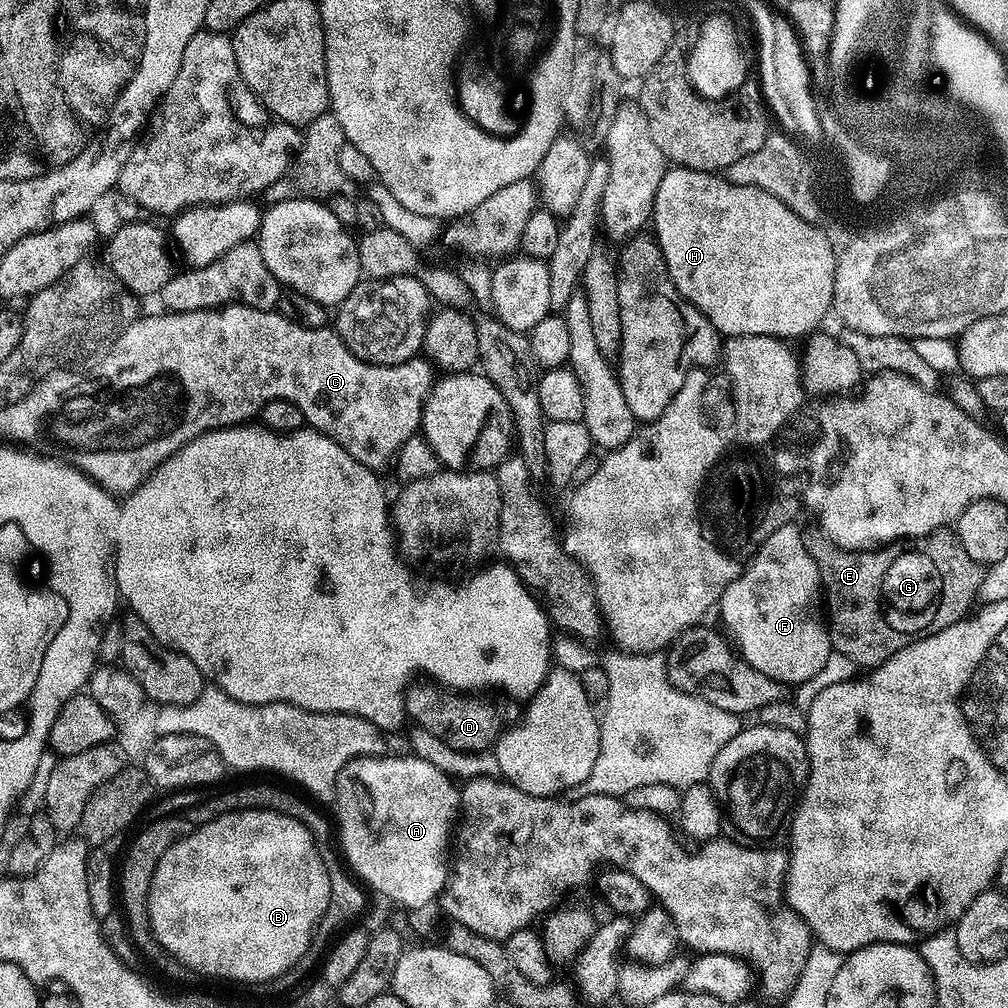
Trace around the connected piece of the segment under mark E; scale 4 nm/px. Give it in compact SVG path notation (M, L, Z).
M941 530L938 532L931 532L929 538L932 540L932 554L936 556L936 564L940 566L940 592L936 596L942 596L942 600L932 600L930 610L926 616L922 618L910 618L912 622L904 622L904 624L912 624L912 628L908 630L900 630L900 628L888 628L886 616L882 616L880 610L880 602L878 602L878 618L870 616L872 610L868 612L866 606L866 614L864 614L864 594L866 598L876 598L880 592L880 576L882 576L882 556L884 556L884 546L875 550L861 550L859 552L847 552L845 548L839 548L836 544L829 542L827 536L823 534L816 534L813 540L807 541L810 554L814 558L814 562L820 571L820 583L822 585L823 595L826 597L826 623L828 625L828 636L832 640L832 650L838 651L841 654L846 654L847 657L852 658L856 665L861 669L871 670L877 664L886 662L894 654L898 654L898 650L902 650L907 644L914 641L912 634L916 634L918 630L946 630L950 626L954 626L958 621L965 619L969 615L970 609L968 607L972 604L972 599L977 599L980 591L980 577L982 575L981 565L974 562L974 558L970 558L970 554L966 554L966 550L962 550L962 546L958 542L955 531Z

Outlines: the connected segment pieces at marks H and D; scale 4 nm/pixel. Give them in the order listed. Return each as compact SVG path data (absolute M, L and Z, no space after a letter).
M679 166L667 169L662 178L662 186L658 186L658 194L654 198L651 223L656 224L654 239L662 250L662 258L666 258L666 270L678 286L678 290L703 314L716 328L716 331L725 337L730 336L774 336L777 338L789 338L788 336L807 337L817 331L820 324L832 312L832 295L834 294L834 270L836 269L836 257L838 252L830 246L824 235L809 220L798 218L794 210L790 210L774 194L766 190L758 190L754 186L734 186L725 180L723 175L710 172L699 172Z
M436 682L413 683L404 693L404 710L409 721L419 727L438 734L442 742L463 752L487 752L501 734L502 723L496 708L480 694L465 694L460 690L449 690Z

